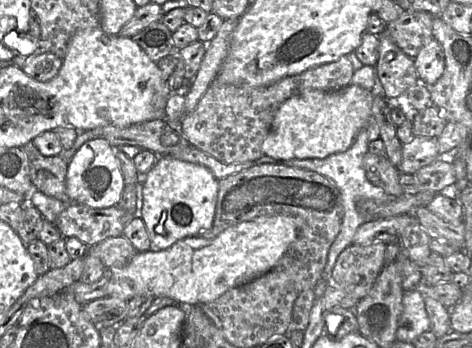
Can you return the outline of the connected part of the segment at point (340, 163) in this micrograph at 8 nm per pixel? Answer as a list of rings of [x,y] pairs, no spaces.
[[[366,126],[358,133],[355,141],[353,142],[353,144],[349,149],[341,153],[332,154],[326,158],[285,160],[285,159],[275,159],[263,155],[262,157],[254,161],[256,165],[269,163],[274,165],[284,165],[284,166],[297,167],[301,169],[314,171],[331,180],[340,191],[343,201],[343,207],[344,207],[344,215],[342,219],[341,229],[329,249],[327,263],[325,265],[321,278],[319,279],[315,287],[312,289],[314,291],[315,298],[323,297],[327,285],[330,284],[331,273],[336,263],[336,260],[344,249],[346,249],[347,247],[353,244],[353,238],[357,229],[363,223],[375,218],[375,217],[368,217],[366,213],[363,213],[360,210],[359,208],[360,202],[371,201],[377,207],[381,207],[393,199],[382,188],[373,185],[366,176],[366,171],[364,168],[364,156],[368,152],[368,144],[369,144],[368,129]]]

